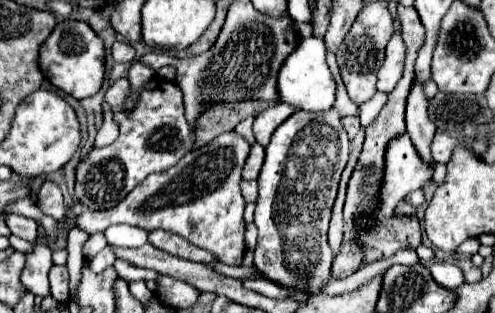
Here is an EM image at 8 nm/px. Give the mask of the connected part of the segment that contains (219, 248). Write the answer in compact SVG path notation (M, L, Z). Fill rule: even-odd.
M235 131L215 137L201 149L189 151L175 167L153 173L123 203L107 211L83 211L75 217L75 227L93 235L115 223L127 225L173 225L161 227L175 235L181 235L199 249L213 253L225 265L241 265L245 253L245 199L241 195L241 169L249 155L251 145Z

